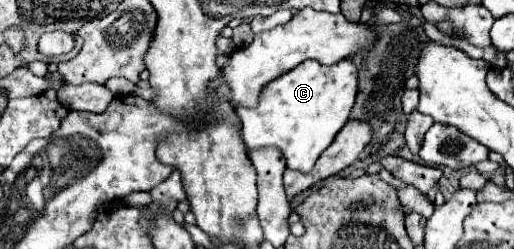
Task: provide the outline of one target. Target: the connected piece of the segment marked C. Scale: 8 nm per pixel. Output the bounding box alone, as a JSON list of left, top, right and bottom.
[235,60,357,172]

